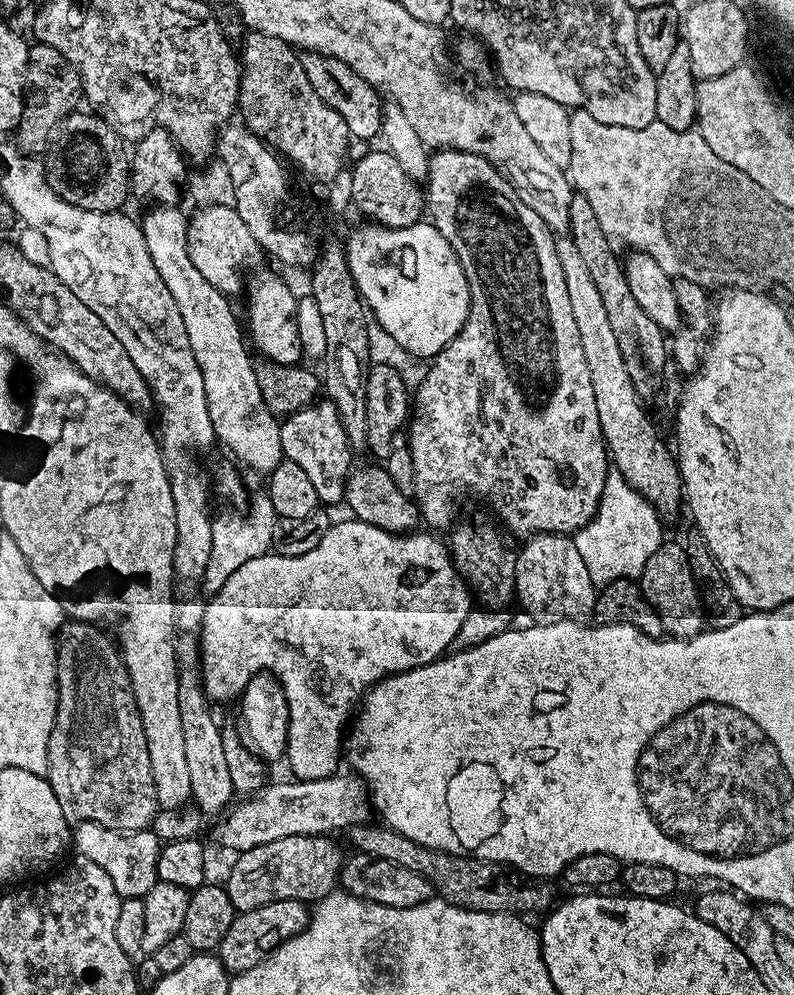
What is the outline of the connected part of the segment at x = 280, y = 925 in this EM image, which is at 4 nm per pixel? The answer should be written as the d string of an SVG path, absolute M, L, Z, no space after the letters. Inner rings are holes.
M303 900L269 902L267 906L258 906L258 910L237 912L234 922L230 922L230 930L226 930L218 949L220 965L229 974L254 970L254 966L265 960L279 944L300 933L308 925L309 915L309 905Z

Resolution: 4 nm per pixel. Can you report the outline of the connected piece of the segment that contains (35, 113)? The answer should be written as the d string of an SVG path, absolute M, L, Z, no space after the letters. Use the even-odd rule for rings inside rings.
M33 43L28 49L28 78L24 94L22 122L18 122L14 133L15 147L26 156L43 157L55 134L57 126L73 112L82 100L80 75L76 65L69 62L54 46Z

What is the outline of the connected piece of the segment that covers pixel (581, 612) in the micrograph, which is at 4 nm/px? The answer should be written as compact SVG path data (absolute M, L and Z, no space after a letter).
M537 534L523 541L524 549L516 552L515 599L524 603L532 618L575 620L593 611L598 587L590 578L573 537L568 534Z

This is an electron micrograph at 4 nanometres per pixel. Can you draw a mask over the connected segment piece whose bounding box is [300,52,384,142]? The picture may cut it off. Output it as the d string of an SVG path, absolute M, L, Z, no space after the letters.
M304 52L300 56L302 70L306 70L306 78L310 78L310 86L314 86L314 94L330 106L330 110L338 110L342 114L342 122L346 122L346 130L349 137L356 142L369 142L380 136L380 123L384 121L381 93L370 86L368 82L346 62L342 62L333 56L327 56L321 52Z

